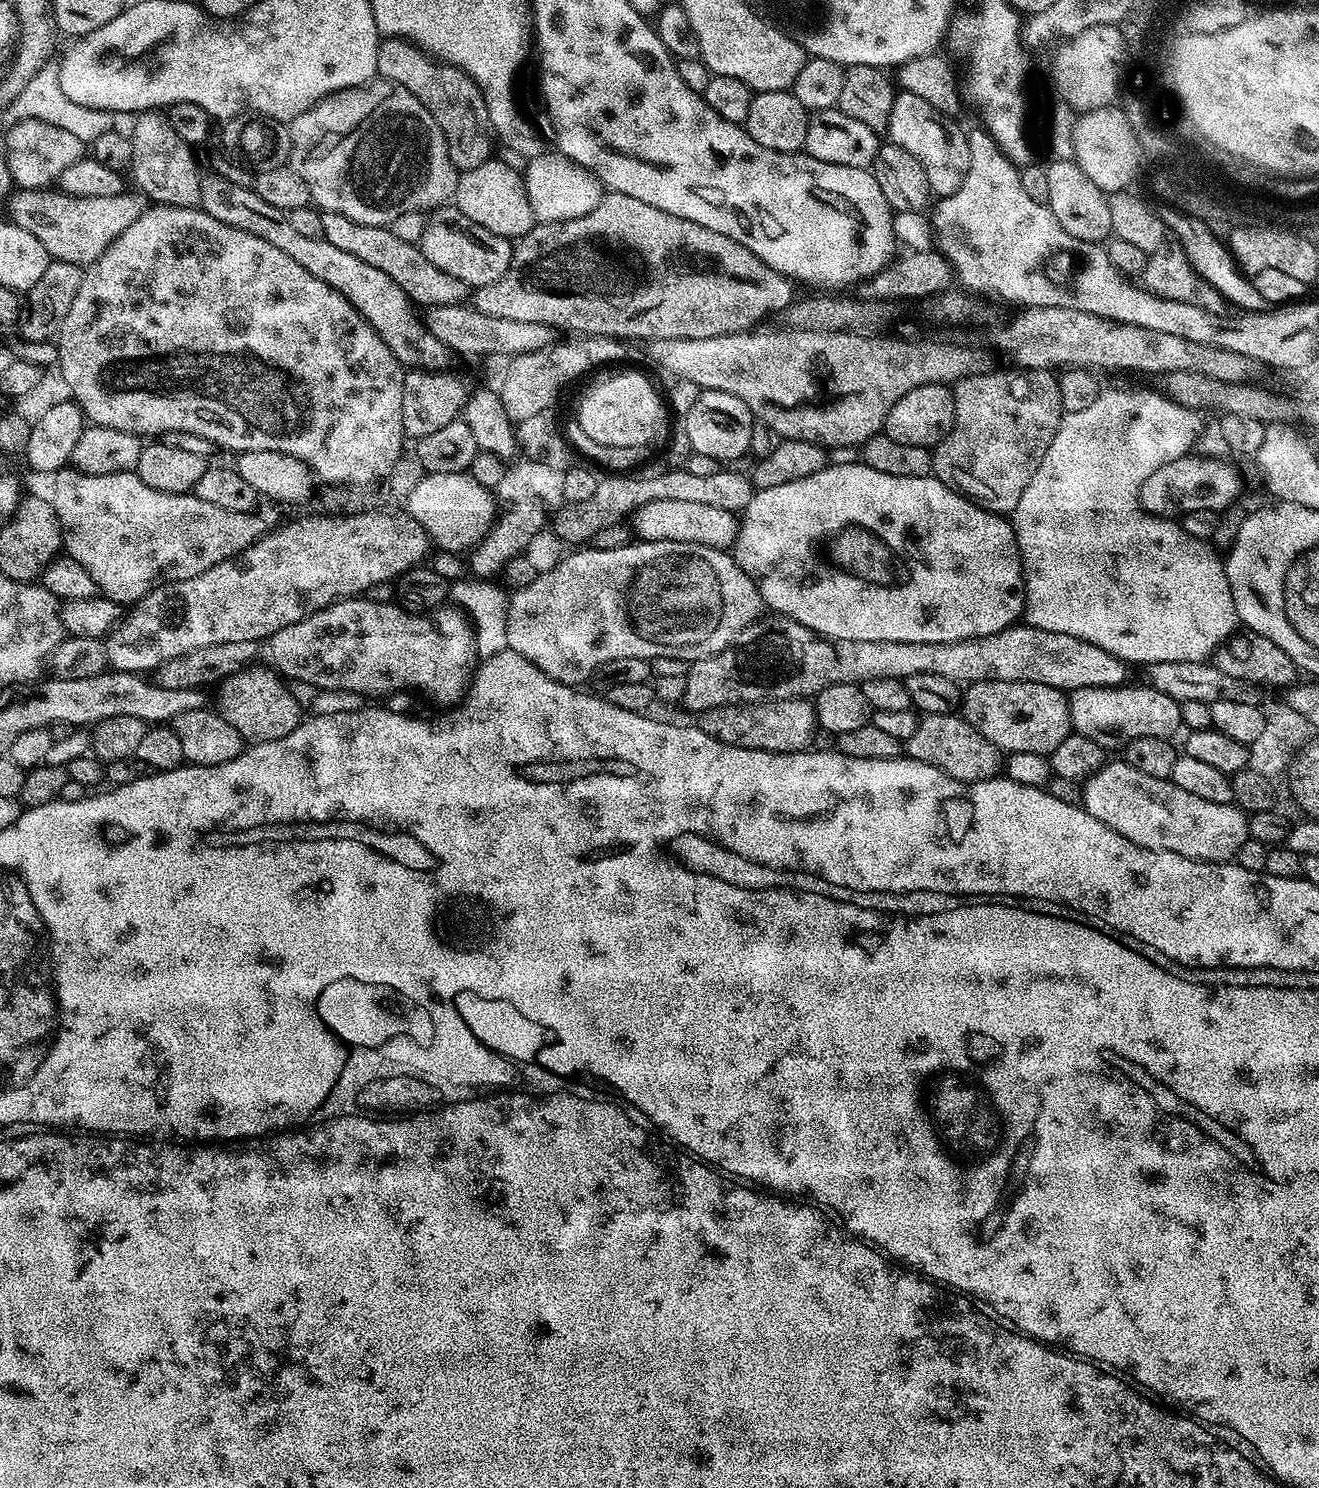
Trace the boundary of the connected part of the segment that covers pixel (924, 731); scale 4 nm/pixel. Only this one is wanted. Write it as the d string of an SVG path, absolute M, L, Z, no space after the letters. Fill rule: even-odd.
M960 714L925 715L918 730L914 730L914 738L907 740L906 752L911 759L926 762L964 784L991 780L999 777L1002 772L1000 749L995 748L986 738L982 738L982 734L978 734L978 730L974 730L974 726L970 726L970 722Z

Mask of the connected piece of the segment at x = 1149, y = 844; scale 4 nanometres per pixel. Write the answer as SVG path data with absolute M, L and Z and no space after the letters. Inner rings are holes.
M1116 758L1116 761L1105 763L1105 766L1098 774L1094 774L1089 780L1083 781L1084 785L1084 802L1083 808L1098 818L1098 822L1102 822L1106 826L1110 826L1118 834L1122 834L1122 838L1126 838L1130 842L1134 842L1140 848L1153 848L1156 852L1173 852L1179 856L1185 856L1191 860L1206 860L1209 862L1228 862L1233 859L1238 850L1238 846L1242 846L1242 842L1246 842L1249 837L1249 817L1241 812L1235 804L1219 804L1218 802L1205 802L1203 798L1197 798L1195 794L1189 794L1188 791L1182 790L1182 786L1174 786L1171 780L1163 780L1162 778L1150 778L1150 774L1142 774L1138 770L1134 770L1134 766L1125 764L1123 759Z

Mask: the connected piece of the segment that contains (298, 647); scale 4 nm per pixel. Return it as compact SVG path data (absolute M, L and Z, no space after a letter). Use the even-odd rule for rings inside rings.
M372 598L338 600L269 636L266 656L268 652L271 667L281 677L309 684L312 690L346 690L361 698L392 696L395 692L421 692L434 703L444 704L440 706L459 704L478 667L476 634L471 619L456 606L441 606L425 614L408 612L396 602L387 604L384 600L368 599Z

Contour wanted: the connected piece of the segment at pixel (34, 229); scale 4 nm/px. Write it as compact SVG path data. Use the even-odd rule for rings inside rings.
M16 188L13 193L8 200L7 219L34 234L52 260L81 266L93 264L146 207L145 197L136 190L119 192L114 198L82 198L48 188Z

